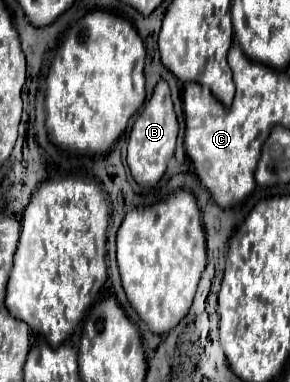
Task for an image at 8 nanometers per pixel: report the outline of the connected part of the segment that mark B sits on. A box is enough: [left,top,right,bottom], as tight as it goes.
[128,79,178,185]

